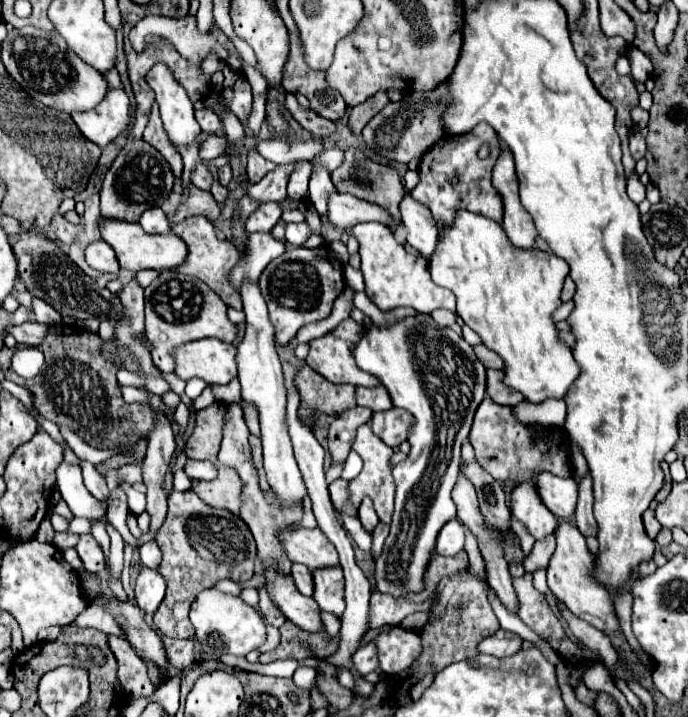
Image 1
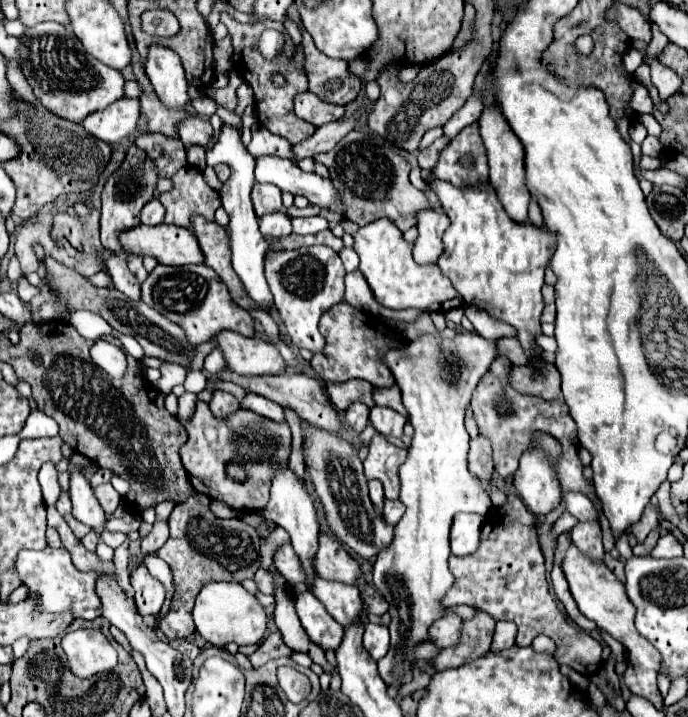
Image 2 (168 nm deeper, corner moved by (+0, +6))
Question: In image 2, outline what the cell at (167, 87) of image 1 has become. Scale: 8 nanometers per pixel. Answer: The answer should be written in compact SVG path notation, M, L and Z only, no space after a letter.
M152 44L146 54L144 70L160 102L168 110L182 110L190 98L186 94L188 84L178 54L166 46Z

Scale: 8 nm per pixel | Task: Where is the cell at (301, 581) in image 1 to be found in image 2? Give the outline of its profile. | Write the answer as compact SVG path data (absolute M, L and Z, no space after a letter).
M282 544L274 552L274 566L288 582L304 582L304 572L300 568L300 560L290 544Z

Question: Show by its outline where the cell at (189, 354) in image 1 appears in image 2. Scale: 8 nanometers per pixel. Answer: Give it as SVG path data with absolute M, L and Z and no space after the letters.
M224 330L214 336L226 356L226 366L238 374L282 374L286 362L278 348L262 338L246 338L242 334Z

